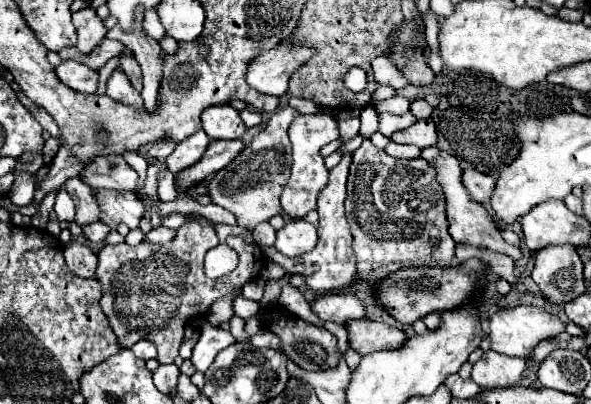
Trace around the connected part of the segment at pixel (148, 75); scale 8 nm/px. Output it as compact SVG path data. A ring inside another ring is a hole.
M137 25L137 33L121 33L115 27L107 31L106 37L109 39L117 39L121 41L127 49L133 51L137 63L141 65L143 71L143 101L149 113L157 113L161 107L161 79L163 79L163 49L157 41L153 41L143 29L141 25Z

